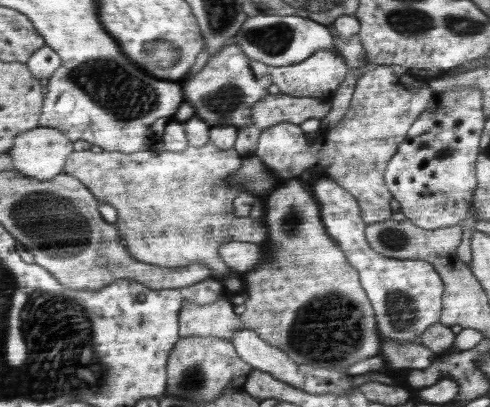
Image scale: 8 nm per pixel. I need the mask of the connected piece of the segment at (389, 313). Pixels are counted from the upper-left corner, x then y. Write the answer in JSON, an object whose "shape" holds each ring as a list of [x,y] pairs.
{"shape":[[[326,177],[316,179],[312,191],[319,205],[326,233],[330,235],[330,239],[333,239],[334,243],[338,244],[338,248],[343,252],[348,264],[357,271],[360,286],[372,303],[379,336],[402,343],[419,341],[422,332],[432,324],[439,323],[441,319],[444,285],[435,268],[428,261],[422,259],[391,259],[374,252],[365,237],[367,224],[362,221],[362,213],[360,213],[357,200],[346,189],[342,189],[338,183],[334,183],[332,179],[326,179]]]}

